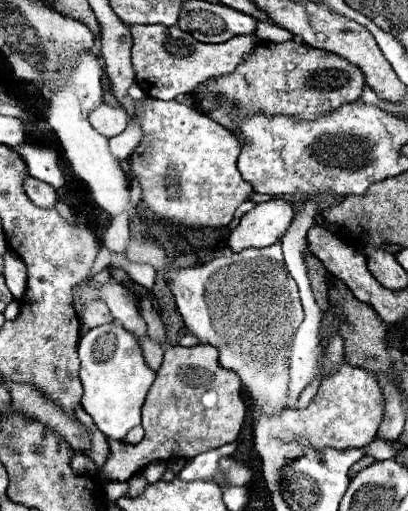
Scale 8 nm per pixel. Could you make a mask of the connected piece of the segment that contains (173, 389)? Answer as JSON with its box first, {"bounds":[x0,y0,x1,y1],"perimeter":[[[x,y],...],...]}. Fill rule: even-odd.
{"bounds":[100,344,246,480],"perimeter":[[[180,344],[166,348],[164,362],[156,374],[148,398],[142,408],[142,426],[146,436],[140,444],[124,444],[110,440],[110,456],[100,470],[104,480],[128,480],[152,462],[170,458],[194,458],[206,450],[234,442],[246,418],[242,386],[234,370],[226,370],[218,362],[218,348],[198,344],[184,348]]]}

